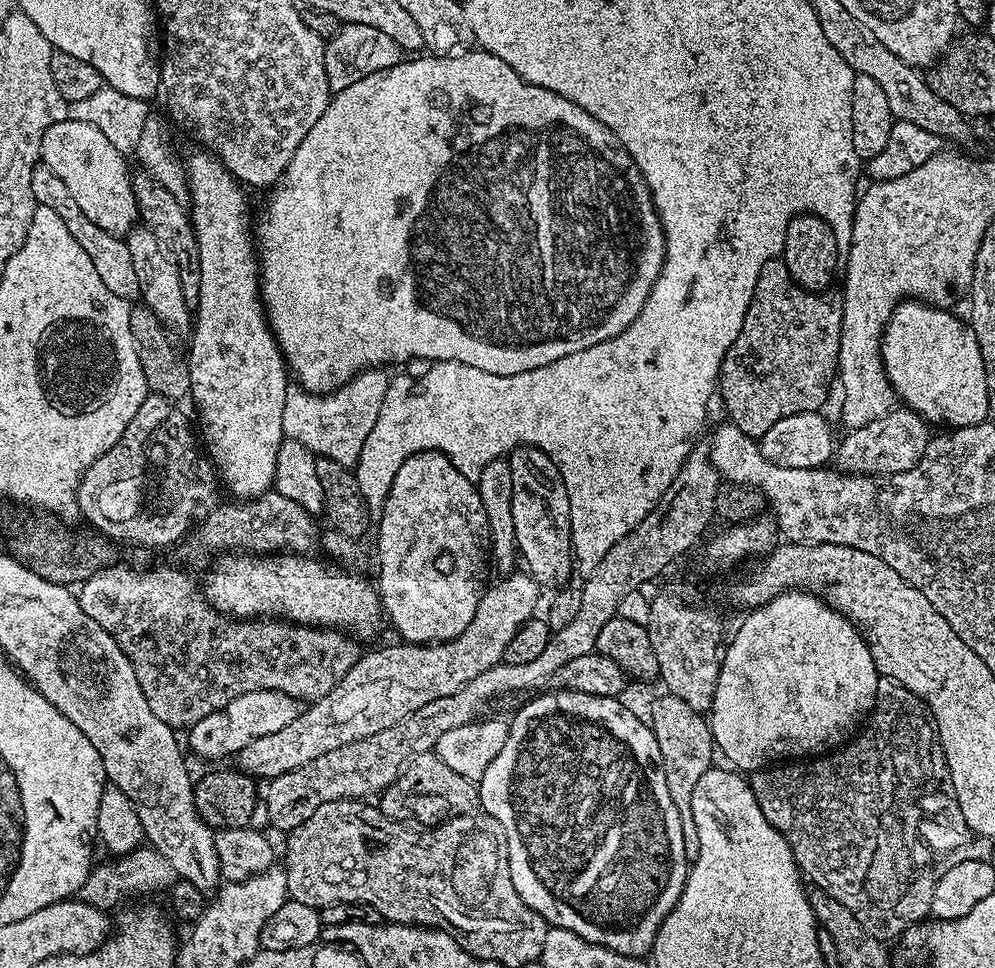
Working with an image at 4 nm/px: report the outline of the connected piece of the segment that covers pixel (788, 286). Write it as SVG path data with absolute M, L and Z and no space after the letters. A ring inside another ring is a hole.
M783 259L766 262L742 322L742 330L720 367L718 396L724 399L727 419L747 436L759 438L770 430L770 426L774 426L774 422L782 422L782 418L790 418L790 414L820 412L828 400L832 382L834 386L838 376L842 316L843 298L839 291L808 292L794 282Z

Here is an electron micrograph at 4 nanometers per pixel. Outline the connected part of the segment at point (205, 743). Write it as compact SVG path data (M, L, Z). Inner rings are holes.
M276 688L250 690L234 698L234 702L226 702L222 710L206 714L202 722L187 729L188 744L192 747L193 754L204 760L220 760L223 756L232 758L250 742L254 742L254 738L260 738L262 734L272 734L274 730L282 730L282 726L290 726L290 722L294 722L294 718L298 718L301 711L301 701L290 694L279 692Z

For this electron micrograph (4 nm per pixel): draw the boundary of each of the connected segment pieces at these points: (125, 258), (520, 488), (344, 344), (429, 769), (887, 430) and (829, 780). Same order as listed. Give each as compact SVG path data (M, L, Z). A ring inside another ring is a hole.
M42 162L32 170L30 190L37 204L50 206L50 210L54 210L54 214L58 214L62 222L66 222L66 230L70 230L70 234L74 234L74 238L77 239L78 246L86 250L90 262L94 262L94 270L98 270L98 278L102 278L104 285L110 289L110 294L118 294L118 298L129 302L135 301L140 291L138 290L138 277L134 275L134 262L130 262L130 250L127 243L121 237L113 236L111 232L102 230L102 226L94 226L94 222L90 222L86 214L82 214L78 202L70 198L70 190L64 188L62 178L58 178L58 174L54 174L54 170L50 170Z
M521 445L509 453L508 461L513 479L512 515L519 557L541 589L558 590L571 581L569 578L574 573L570 502L565 483L553 460L540 448Z
M473 50L473 51L470 51L470 52L467 52L467 53L466 53L466 54L462 54L462 55L461 55L461 56L437 56L437 55L435 55L435 54L424 54L424 57L422 57L422 58L421 58L421 60L412 60L412 59L416 59L416 58L404 58L404 59L401 59L401 61L400 61L400 63L399 63L399 64L395 64L395 65L394 65L394 66L390 66L390 70L378 70L378 74L370 74L370 75L369 75L369 76L368 76L368 77L367 77L367 78L362 78L362 79L360 79L360 80L359 80L359 82L354 82L354 86L346 86L346 90L342 90L342 91L341 91L341 92L338 92L338 93L335 93L335 95L333 95L333 96L332 96L332 97L331 97L331 99L329 99L329 101L328 101L328 105L327 105L327 106L326 106L326 110L322 110L322 118L318 118L318 122L314 122L314 126L310 126L310 134L306 134L306 138L302 138L302 142L301 142L301 143L300 143L300 145L299 145L299 146L298 146L298 150L294 150L294 158L290 158L290 162L289 162L289 163L288 163L288 165L287 165L287 166L286 166L286 170L285 170L285 171L284 171L284 173L282 173L282 175L281 175L281 176L280 176L280 179L279 179L279 180L277 180L277 181L276 181L276 183L275 183L275 185L274 185L274 187L273 187L273 188L272 188L272 189L271 189L271 192L270 192L270 195L272 195L272 197L270 197L270 198L269 198L269 200L268 200L268 213L266 213L266 214L265 214L265 216L264 216L264 217L262 217L262 218L261 218L261 220L260 220L260 221L258 221L258 222L257 222L257 221L255 221L255 224L254 224L254 244L255 244L255 247L256 247L256 248L257 248L257 249L258 249L258 271L259 271L259 274L260 274L260 299L261 299L261 301L262 301L262 303L263 303L263 305L264 305L264 315L265 315L265 316L267 316L267 317L268 317L268 327L269 327L269 328L271 328L271 330L272 330L272 334L273 334L273 336L275 336L275 338L276 338L276 344L277 344L277 345L278 345L278 346L279 346L279 348L280 348L280 354L281 354L281 356L283 356L283 358L284 358L284 363L285 363L285 365L287 365L287 367L288 367L288 368L289 368L289 369L290 369L290 372L291 372L291 375L292 375L292 376L293 376L293 377L294 377L294 380L295 380L295 383L296 383L296 384L297 384L297 385L299 385L299 387L301 387L301 388L303 388L303 389L304 389L304 391L306 391L306 392L310 392L310 393L313 393L313 394L323 394L323 393L325 393L325 392L333 392L333 391L334 391L334 389L336 389L336 388L340 388L340 387L342 387L342 385L343 385L343 384L344 384L344 383L346 383L346 382L347 382L347 381L348 381L348 379L349 379L349 378L351 378L351 377L352 377L352 376L357 376L357 375L358 375L358 374L359 374L359 372L363 372L363 371L364 371L364 369L365 369L365 368L378 368L378 367L381 367L381 366L389 366L389 365L388 365L388 364L400 364L400 363L401 363L401 364L400 364L400 365L403 365L403 364L404 364L404 363L405 363L405 362L407 362L407 361L410 361L410 360L431 360L431 361L433 361L433 362L435 362L435 361L437 361L437 360L457 360L457 361L458 361L458 362L462 362L462 363L463 363L463 364L465 364L465 365L466 365L466 366L478 366L478 370L486 370L486 374L522 374L522 370L538 370L538 366L546 366L546 365L547 365L547 364L549 364L549 363L550 363L550 362L558 362L558 358L566 358L566 357L567 357L567 356L569 356L569 355L570 355L570 354L574 354L574 353L575 353L575 352L581 352L581 351L582 351L582 350L586 350L586 349L587 349L587 348L589 348L589 347L590 347L590 346L598 346L598 342L606 342L606 341L607 341L607 340L613 340L613 338L615 338L615 336L617 336L617 335L618 335L618 334L622 334L622 330L626 330L626 326L630 326L630 322L634 322L634 318L638 318L638 314L639 314L639 313L640 313L640 311L641 311L641 310L642 310L642 306L643 306L643 305L644 305L644 303L645 303L645 302L646 302L646 298L647 298L647 297L648 297L648 295L649 295L649 294L650 294L650 290L651 290L651 289L652 289L652 287L653 287L653 286L654 286L654 282L655 282L655 281L656 281L656 279L657 279L657 278L658 278L658 274L659 274L659 273L660 273L660 271L661 271L661 270L662 270L662 266L663 266L663 265L664 265L664 231L663 231L663 230L662 230L662 226L661 226L661 225L660 225L660 216L659 216L659 215L658 215L658 213L656 213L656 207L655 207L655 206L654 206L654 202L653 202L653 201L652 201L652 195L651 195L651 194L650 194L650 190L649 190L649 189L648 189L648 187L647 187L647 186L646 186L646 182L645 182L645 181L644 181L644 179L643 179L643 178L642 178L642 174L641 174L641 173L640 173L640 171L639 171L639 170L638 170L638 166L637 166L637 165L636 165L636 163L635 163L635 162L634 162L634 161L632 161L632 159L631 159L631 158L630 158L630 154L629 154L629 153L628 153L628 152L627 152L627 151L626 151L626 150L625 150L625 149L624 149L624 147L623 147L623 146L622 146L622 142L618 142L618 138L617 138L617 137L616 137L616 136L615 136L615 134L614 134L614 133L613 133L613 132L611 132L611 131L610 131L610 129L609 129L609 128L607 128L607 126L606 126L606 125L604 125L604 124L603 124L603 123L602 123L602 122L598 122L598 118L594 118L594 117L593 117L593 116L592 116L592 115L591 115L591 114L589 114L589 112L587 112L587 111L586 111L586 110L582 110L582 106L578 106L578 105L577 105L577 104L575 104L575 103L574 103L574 102L570 102L570 101L569 101L569 100L567 100L567 99L566 99L566 98L562 98L562 97L561 97L561 96L559 96L559 95L558 95L558 94L554 94L554 93L553 93L553 92L551 92L551 91L550 91L550 90L546 90L546 89L545 89L545 88L543 88L543 87L542 87L542 86L534 86L534 85L533 85L533 84L528 84L528 83L526 83L526 82L525 82L525 80L524 80L524 79L522 79L522 77L521 77L521 76L520 76L520 75L519 75L519 74L517 74L517 72L516 72L516 71L514 71L514 70L513 70L513 69L512 69L512 68L511 68L511 67L510 67L510 66L506 66L506 62L502 62L502 58L498 58L498 57L497 57L497 56L495 56L495 55L494 55L494 53L493 53L493 52L485 52L485 51L483 51L483 50Z
M431 751L418 754L400 769L396 781L379 793L378 807L382 814L394 820L407 821L411 818L417 825L435 826L455 816L467 816L477 811L478 788L473 781L450 770L450 766L446 766L446 762Z
M896 406L869 425L851 429L844 441L834 448L834 464L845 474L858 476L893 476L910 470L924 456L930 439L930 425L907 406Z
M882 678L878 682L876 704L855 738L849 739L843 746L827 754L817 755L815 758L804 758L799 762L780 762L775 766L761 768L760 771L751 773L750 783L759 809L762 810L766 820L786 838L787 844L791 848L792 857L794 857L801 873L807 879L809 877L819 891L834 898L836 902L841 902L842 906L850 910L854 914L854 918L861 923L862 928L871 937L885 942L890 942L890 939L898 935L901 937L931 913L936 879L940 877L940 873L944 869L963 860L977 859L978 856L974 833L966 826L966 818L962 818L962 810L958 810L956 796L952 793L948 783L946 758L940 749L940 741L936 739L936 729L925 705L913 692L887 678Z

